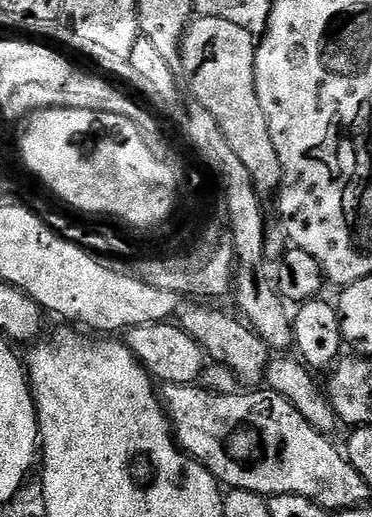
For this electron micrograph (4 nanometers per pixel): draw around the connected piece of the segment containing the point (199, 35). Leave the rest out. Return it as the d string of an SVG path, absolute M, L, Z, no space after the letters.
M198 16L191 19L182 36L181 71L190 79L193 99L220 122L232 154L244 162L259 197L266 198L273 197L281 188L282 167L276 146L272 146L272 134L268 134L268 118L264 118L260 98L256 98L255 47L256 38L248 30L233 22L224 22L224 18Z

